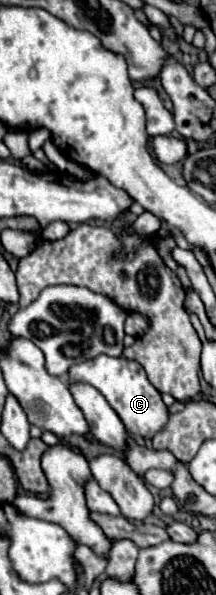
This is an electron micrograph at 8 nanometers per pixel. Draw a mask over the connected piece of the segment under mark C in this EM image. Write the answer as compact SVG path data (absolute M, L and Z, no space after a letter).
M96 356L92 360L74 364L68 372L68 382L86 382L94 386L114 408L114 412L120 416L124 422L126 430L132 432L132 436L142 436L142 438L152 438L158 430L164 428L168 420L166 404L160 398L160 392L150 384L144 368L126 358L110 358L110 356Z

